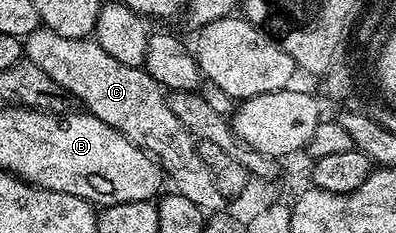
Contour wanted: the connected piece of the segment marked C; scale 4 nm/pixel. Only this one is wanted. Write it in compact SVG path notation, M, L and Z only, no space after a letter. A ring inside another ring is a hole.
M43 28L35 30L34 33L23 39L22 54L25 59L42 68L42 71L46 72L46 75L61 87L65 95L72 97L73 94L84 105L81 107L87 113L110 124L110 128L122 132L122 136L126 136L147 154L151 154L160 163L160 169L170 179L171 185L172 182L176 185L173 186L175 193L186 196L186 200L194 200L194 204L198 204L198 208L202 208L205 215L208 216L221 213L225 209L226 195L217 184L211 168L202 160L197 140L193 138L185 124L182 124L182 121L174 116L164 87L156 83L143 68L127 66L122 64L122 60L114 60L114 56L110 56L110 52L106 52L106 48L99 46L91 37L58 36L58 32Z

